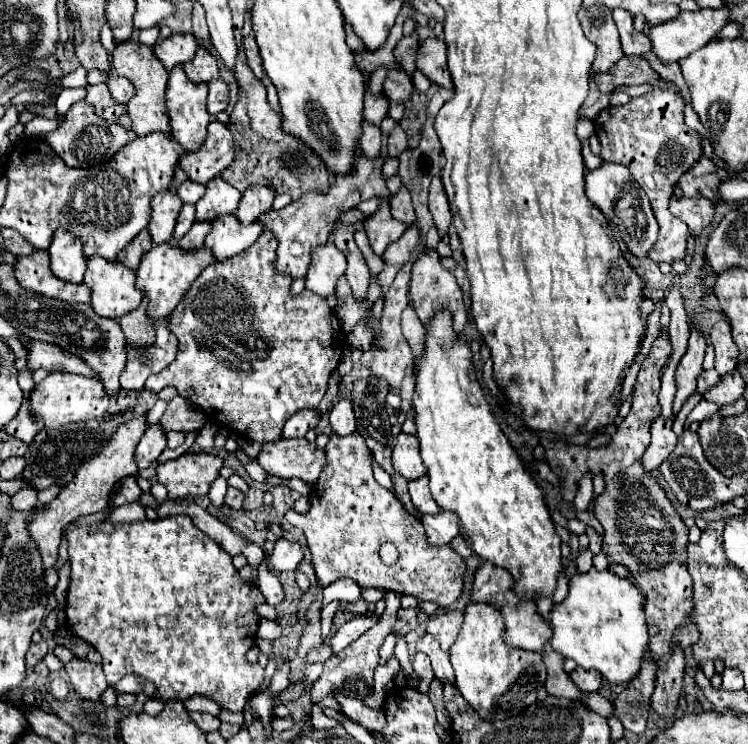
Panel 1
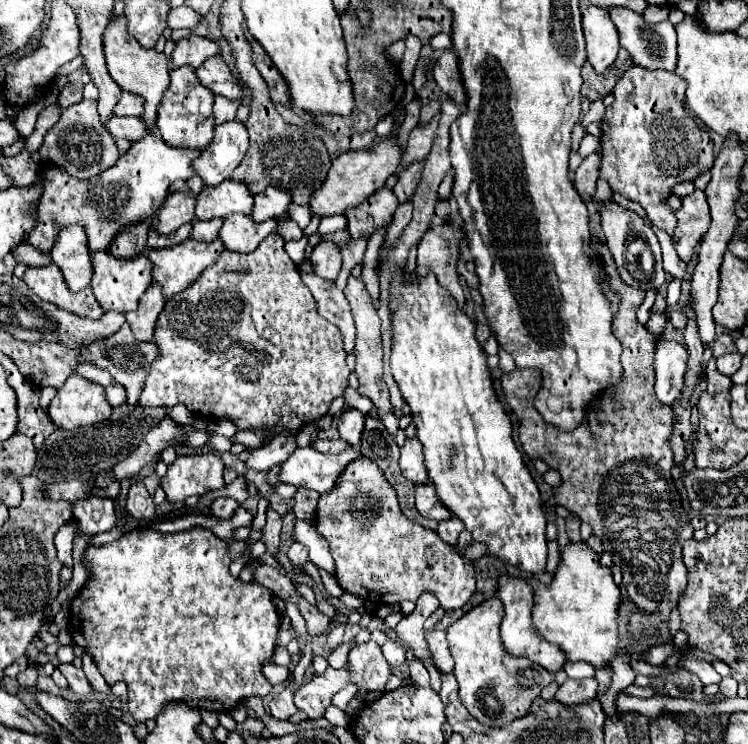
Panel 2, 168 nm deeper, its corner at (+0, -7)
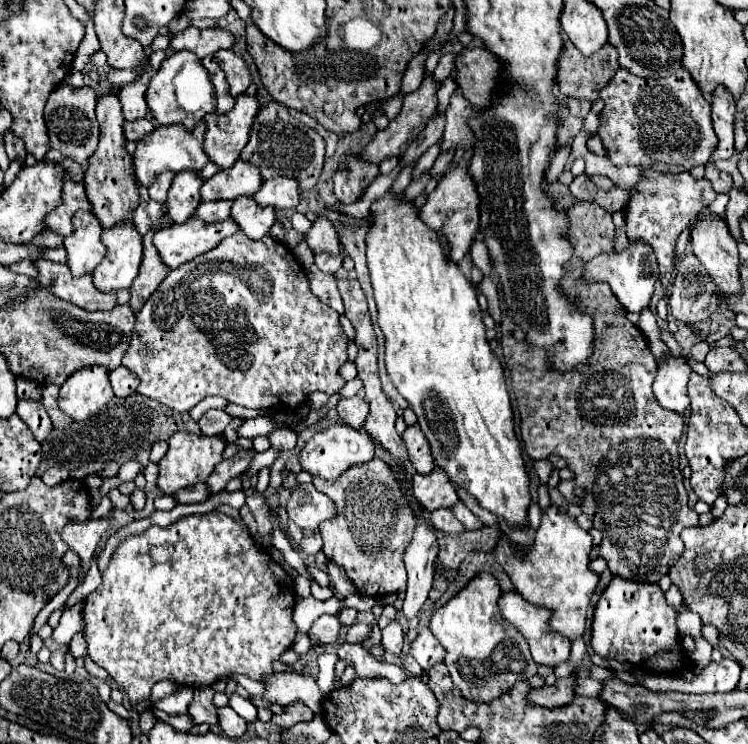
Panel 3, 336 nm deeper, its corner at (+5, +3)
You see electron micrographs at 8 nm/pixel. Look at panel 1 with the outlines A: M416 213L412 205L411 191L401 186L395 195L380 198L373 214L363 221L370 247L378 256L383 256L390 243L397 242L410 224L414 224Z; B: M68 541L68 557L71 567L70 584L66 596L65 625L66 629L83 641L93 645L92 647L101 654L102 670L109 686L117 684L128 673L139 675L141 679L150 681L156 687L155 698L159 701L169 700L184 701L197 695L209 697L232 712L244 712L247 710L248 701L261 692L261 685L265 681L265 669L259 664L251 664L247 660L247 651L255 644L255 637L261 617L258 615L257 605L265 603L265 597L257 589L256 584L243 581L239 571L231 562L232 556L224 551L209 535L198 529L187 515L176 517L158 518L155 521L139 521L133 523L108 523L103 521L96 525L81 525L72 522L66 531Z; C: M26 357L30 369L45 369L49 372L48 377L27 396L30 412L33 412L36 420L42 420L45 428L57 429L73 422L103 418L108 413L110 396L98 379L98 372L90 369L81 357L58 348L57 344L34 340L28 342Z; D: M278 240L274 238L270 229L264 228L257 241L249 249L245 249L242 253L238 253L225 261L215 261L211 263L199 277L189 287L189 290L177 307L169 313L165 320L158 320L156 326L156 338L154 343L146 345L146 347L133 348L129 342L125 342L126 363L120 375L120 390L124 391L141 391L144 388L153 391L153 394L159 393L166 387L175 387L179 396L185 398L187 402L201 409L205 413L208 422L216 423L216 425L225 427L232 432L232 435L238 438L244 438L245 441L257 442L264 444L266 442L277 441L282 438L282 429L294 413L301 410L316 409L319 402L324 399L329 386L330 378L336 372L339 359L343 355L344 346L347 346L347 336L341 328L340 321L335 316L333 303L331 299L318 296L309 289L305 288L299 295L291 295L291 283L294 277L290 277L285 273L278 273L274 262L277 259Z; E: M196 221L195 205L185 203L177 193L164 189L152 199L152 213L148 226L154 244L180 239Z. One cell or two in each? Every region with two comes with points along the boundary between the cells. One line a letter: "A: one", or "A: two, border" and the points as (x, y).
A: two, border (390, 198), (390, 213), (408, 225)
B: one
C: two, border (49, 373), (66, 372), (95, 376), (97, 378)
D: two, border (164, 320), (166, 328), (176, 339), (176, 354), (166, 366), (145, 381), (144, 387)
E: two, border (184, 204), (178, 212), (171, 237), (172, 240)

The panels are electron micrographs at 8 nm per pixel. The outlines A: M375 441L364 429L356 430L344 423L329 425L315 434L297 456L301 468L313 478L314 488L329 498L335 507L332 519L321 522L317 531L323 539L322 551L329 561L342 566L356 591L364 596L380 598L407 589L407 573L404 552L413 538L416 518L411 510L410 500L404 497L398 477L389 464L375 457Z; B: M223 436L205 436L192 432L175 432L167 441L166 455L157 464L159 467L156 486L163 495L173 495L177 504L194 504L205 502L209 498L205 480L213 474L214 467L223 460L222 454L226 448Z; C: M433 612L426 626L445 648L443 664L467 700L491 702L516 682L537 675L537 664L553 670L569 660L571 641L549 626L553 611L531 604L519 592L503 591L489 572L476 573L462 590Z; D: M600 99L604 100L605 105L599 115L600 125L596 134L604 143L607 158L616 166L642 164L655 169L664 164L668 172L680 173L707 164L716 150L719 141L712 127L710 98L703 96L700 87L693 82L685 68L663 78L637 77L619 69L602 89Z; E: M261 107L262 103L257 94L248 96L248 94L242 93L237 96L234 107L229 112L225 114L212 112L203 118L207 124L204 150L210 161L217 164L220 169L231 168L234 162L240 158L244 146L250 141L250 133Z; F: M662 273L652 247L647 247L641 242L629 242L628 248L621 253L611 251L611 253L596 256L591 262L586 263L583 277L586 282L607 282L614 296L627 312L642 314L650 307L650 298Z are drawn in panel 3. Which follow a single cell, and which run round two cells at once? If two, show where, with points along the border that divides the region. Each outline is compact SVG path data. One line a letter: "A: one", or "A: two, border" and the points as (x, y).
A: two, border (375, 457), (362, 464), (352, 465), (336, 479), (330, 480), (317, 475), (312, 476)
B: two, border (204, 483), (198, 482), (177, 489), (172, 494)
C: two, border (503, 591), (498, 600), (500, 613), (526, 640), (530, 655), (536, 664)
D: one
E: one
F: one

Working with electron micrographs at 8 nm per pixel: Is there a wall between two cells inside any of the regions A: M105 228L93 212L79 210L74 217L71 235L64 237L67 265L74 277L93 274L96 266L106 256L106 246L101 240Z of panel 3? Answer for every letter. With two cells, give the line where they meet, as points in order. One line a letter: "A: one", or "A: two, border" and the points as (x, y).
A: one

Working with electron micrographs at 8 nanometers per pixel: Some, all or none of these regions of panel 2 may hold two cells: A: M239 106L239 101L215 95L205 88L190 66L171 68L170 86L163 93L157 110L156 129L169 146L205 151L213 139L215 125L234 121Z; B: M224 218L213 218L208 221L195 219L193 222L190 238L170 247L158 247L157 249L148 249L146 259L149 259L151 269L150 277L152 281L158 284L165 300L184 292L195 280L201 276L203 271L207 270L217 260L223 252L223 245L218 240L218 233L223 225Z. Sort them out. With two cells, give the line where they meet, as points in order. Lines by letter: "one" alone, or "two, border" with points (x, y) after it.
A: two, border (215, 95), (211, 110), (216, 124)
B: two, border (190, 238), (205, 242), (217, 239)

